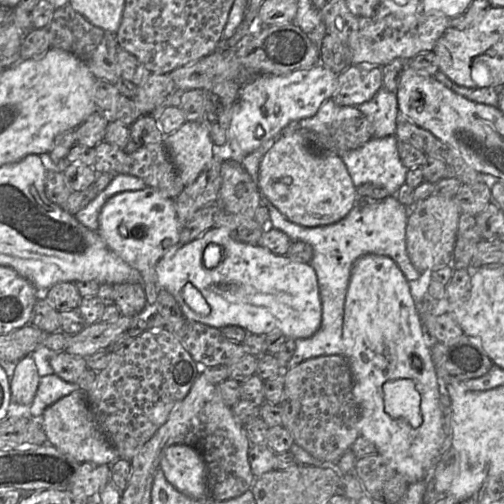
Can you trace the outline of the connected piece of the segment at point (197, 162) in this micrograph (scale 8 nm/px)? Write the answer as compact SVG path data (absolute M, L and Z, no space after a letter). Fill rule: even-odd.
M186 121L176 132L165 136L164 144L185 186L197 179L216 154L207 129L195 121Z

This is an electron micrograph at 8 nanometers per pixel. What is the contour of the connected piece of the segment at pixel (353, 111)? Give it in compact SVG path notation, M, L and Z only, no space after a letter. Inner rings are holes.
M330 98L320 106L314 116L289 123L278 137L287 136L297 130L327 132L327 129L338 127L345 120L361 117L363 114L357 107L340 106Z

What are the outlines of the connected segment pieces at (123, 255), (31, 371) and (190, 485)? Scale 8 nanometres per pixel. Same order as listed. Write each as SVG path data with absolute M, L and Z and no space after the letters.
M150 186L115 194L101 209L98 233L115 254L140 272L147 306L154 306L161 291L156 266L180 242L181 225L175 201Z
M31 355L17 362L13 377L9 380L12 400L31 405L38 389L40 375Z
M178 444L168 446L162 452L159 469L180 492L195 499L208 498L206 465L194 448Z

